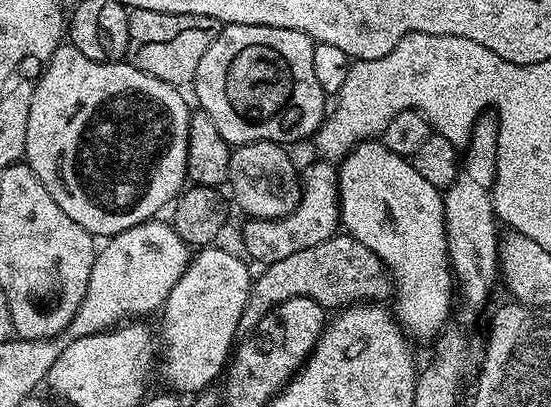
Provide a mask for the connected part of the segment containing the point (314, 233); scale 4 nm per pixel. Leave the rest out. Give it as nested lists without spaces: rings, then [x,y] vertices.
[[[314,158],[307,168],[301,169],[300,179],[302,181],[302,197],[296,210],[292,210],[292,214],[275,220],[250,218],[245,221],[242,228],[243,244],[245,255],[251,261],[262,260],[263,265],[281,262],[284,258],[289,258],[291,254],[305,250],[307,246],[316,246],[316,242],[324,242],[329,236],[333,236],[339,231],[337,167],[329,160]]]

